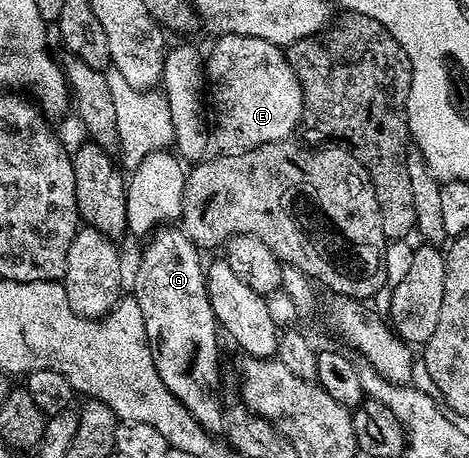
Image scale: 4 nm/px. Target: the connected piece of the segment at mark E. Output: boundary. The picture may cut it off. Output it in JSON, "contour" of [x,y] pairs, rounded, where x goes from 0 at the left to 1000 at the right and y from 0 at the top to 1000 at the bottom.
{"contour":[[[471,74],[456,85],[458,94],[450,100],[450,111],[437,118],[437,205],[446,216],[446,319],[461,338],[486,336],[488,341],[514,341],[514,332],[531,332],[557,323],[565,314],[584,310],[608,310],[623,299],[620,293],[646,262],[646,203],[642,183],[616,140],[606,103],[584,100],[574,87],[557,87],[539,79],[514,79],[512,74]]]}

